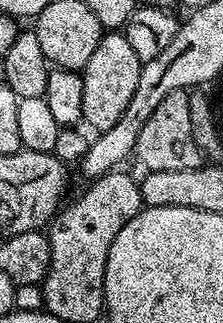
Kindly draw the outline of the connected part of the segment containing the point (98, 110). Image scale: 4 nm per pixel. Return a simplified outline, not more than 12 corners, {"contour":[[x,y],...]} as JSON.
{"contour":[[124,31],[102,35],[83,78],[82,121],[111,130],[142,61]]}

